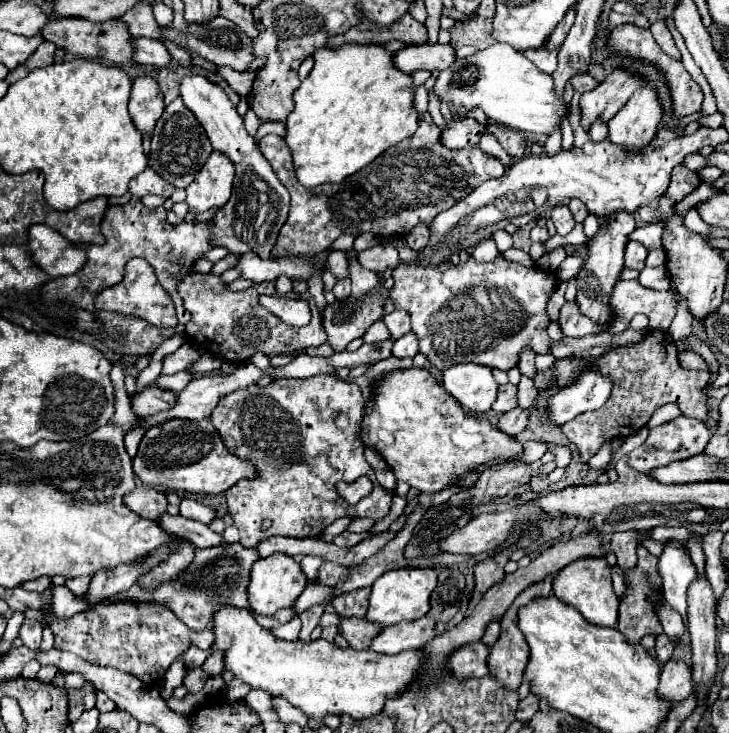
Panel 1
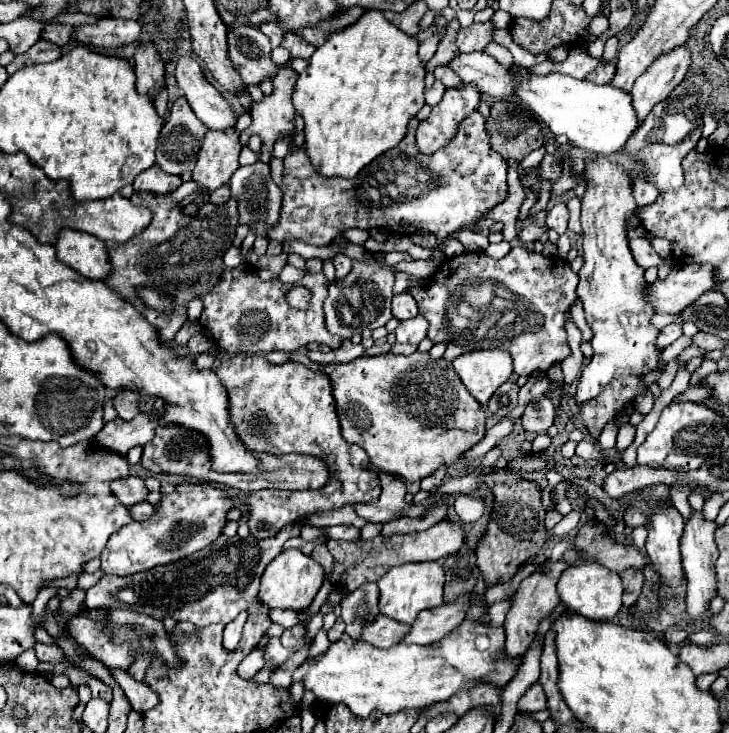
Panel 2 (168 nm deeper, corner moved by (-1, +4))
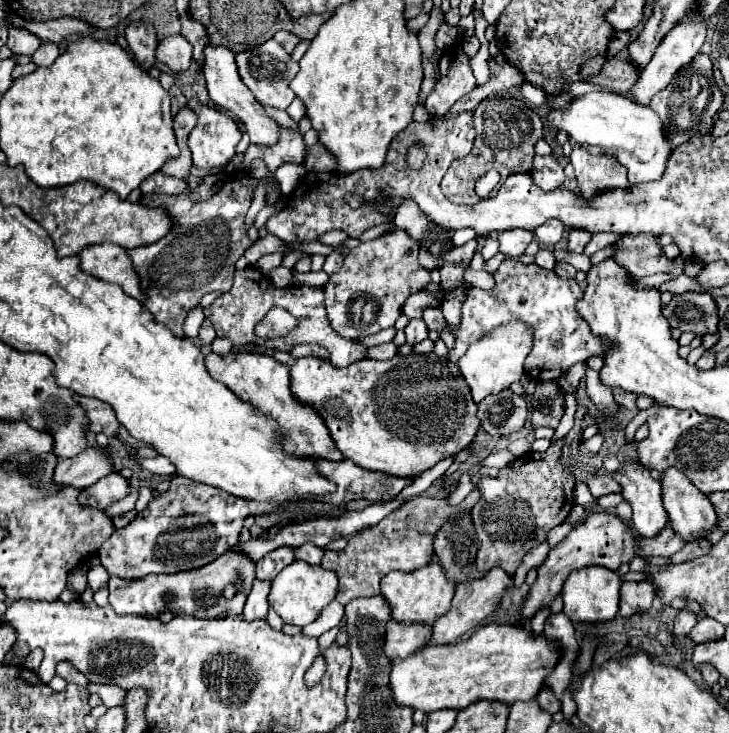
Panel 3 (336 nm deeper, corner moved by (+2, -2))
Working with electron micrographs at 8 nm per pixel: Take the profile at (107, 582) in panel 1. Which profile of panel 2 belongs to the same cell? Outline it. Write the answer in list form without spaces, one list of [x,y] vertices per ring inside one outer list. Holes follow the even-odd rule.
[[[182,481],[172,495],[162,495],[156,511],[146,521],[134,521],[112,533],[106,549],[102,551],[102,569],[110,575],[132,575],[148,571],[158,565],[174,563],[188,557],[206,545],[214,543],[222,535],[228,523],[228,511],[234,507],[234,499],[222,489],[198,481]]]

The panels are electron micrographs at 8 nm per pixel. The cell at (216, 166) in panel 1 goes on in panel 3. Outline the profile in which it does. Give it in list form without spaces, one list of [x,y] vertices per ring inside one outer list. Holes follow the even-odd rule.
[[[189,99],[187,105],[199,115],[195,129],[189,133],[193,167],[207,171],[225,167],[235,155],[235,147],[241,139],[237,123],[231,117],[201,105],[197,99]]]

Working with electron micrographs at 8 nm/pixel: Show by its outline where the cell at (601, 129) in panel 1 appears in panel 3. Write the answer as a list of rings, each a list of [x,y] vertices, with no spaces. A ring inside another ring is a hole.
[[[591,91],[575,97],[565,107],[549,109],[547,125],[555,133],[567,133],[573,143],[579,143],[591,155],[607,153],[615,157],[623,167],[627,167],[629,185],[637,185],[641,181],[657,181],[665,171],[669,145],[665,141],[663,121],[651,107],[641,107],[621,93]]]

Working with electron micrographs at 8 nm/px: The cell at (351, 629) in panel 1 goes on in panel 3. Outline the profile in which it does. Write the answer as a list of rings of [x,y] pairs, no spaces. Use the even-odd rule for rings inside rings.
[[[389,621],[387,631],[385,631],[383,651],[389,659],[411,655],[411,651],[427,645],[429,631],[431,631],[429,625],[419,625],[419,623],[401,625],[397,621]]]

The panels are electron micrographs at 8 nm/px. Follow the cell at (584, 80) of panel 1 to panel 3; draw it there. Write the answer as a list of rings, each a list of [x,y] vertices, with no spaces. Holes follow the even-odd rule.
[[[611,57],[603,65],[601,73],[589,77],[587,81],[593,85],[599,85],[599,87],[613,89],[617,93],[627,93],[629,87],[633,87],[633,83],[637,81],[637,75],[639,75],[639,71],[633,71],[633,65],[627,59]]]

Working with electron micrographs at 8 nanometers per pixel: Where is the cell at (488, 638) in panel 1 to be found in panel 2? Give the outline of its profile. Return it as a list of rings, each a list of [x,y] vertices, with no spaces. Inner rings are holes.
[[[504,599],[504,601],[498,601],[490,607],[490,613],[488,613],[488,619],[490,619],[490,625],[502,625],[504,619],[506,619],[506,613],[510,609],[510,599]]]

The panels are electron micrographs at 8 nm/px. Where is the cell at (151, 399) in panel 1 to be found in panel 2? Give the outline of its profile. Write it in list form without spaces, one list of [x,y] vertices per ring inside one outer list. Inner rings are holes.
[[[120,391],[112,397],[114,409],[118,413],[118,417],[122,421],[130,421],[134,419],[134,415],[138,413],[138,405],[140,405],[140,397],[134,391]]]

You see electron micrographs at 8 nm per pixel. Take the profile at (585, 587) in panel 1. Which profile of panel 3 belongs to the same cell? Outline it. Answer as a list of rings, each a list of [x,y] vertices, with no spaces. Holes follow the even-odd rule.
[[[587,567],[571,571],[561,589],[561,597],[565,603],[563,613],[571,621],[583,621],[583,623],[611,621],[619,611],[619,587],[621,587],[619,575],[607,567]]]

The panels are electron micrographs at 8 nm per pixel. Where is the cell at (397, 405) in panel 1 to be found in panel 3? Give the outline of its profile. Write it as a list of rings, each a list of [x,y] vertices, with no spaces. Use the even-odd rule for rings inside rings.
[[[435,353],[395,355],[387,361],[361,359],[345,369],[305,357],[291,365],[291,389],[299,401],[319,411],[347,459],[369,471],[405,479],[415,479],[441,459],[469,449],[481,425],[459,367]]]

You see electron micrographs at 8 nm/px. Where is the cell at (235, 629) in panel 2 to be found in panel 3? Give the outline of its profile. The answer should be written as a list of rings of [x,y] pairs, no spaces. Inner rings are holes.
[[[255,581],[253,589],[247,597],[245,609],[243,609],[243,619],[245,621],[255,621],[255,619],[265,619],[267,615],[267,595],[269,595],[271,581]]]

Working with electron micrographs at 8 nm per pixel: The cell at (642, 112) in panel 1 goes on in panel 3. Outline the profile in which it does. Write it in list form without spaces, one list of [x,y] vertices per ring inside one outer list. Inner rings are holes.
[[[689,15],[689,19],[687,19],[685,23],[679,23],[679,25],[675,27],[675,31],[669,33],[669,35],[661,41],[661,47],[657,47],[653,59],[651,59],[649,65],[639,73],[637,83],[631,87],[629,95],[635,99],[635,103],[639,103],[639,105],[649,105],[651,99],[671,83],[673,75],[675,75],[679,69],[683,69],[685,65],[689,65],[689,63],[693,61],[693,57],[699,53],[703,41],[705,41],[705,33],[707,33],[707,25],[705,25],[705,21],[703,21],[699,15]]]

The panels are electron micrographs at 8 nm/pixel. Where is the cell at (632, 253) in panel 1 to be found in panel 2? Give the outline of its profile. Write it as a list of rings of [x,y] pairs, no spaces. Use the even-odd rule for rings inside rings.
[[[644,237],[632,239],[632,241],[630,241],[630,251],[632,251],[636,263],[638,263],[640,267],[644,267],[644,269],[648,269],[648,267],[658,267],[658,265],[662,265],[662,263],[666,263],[666,265],[670,265],[670,267],[676,265],[676,263],[672,261],[672,255],[660,257],[660,255],[654,251],[652,243],[650,243],[648,239],[644,239]]]

